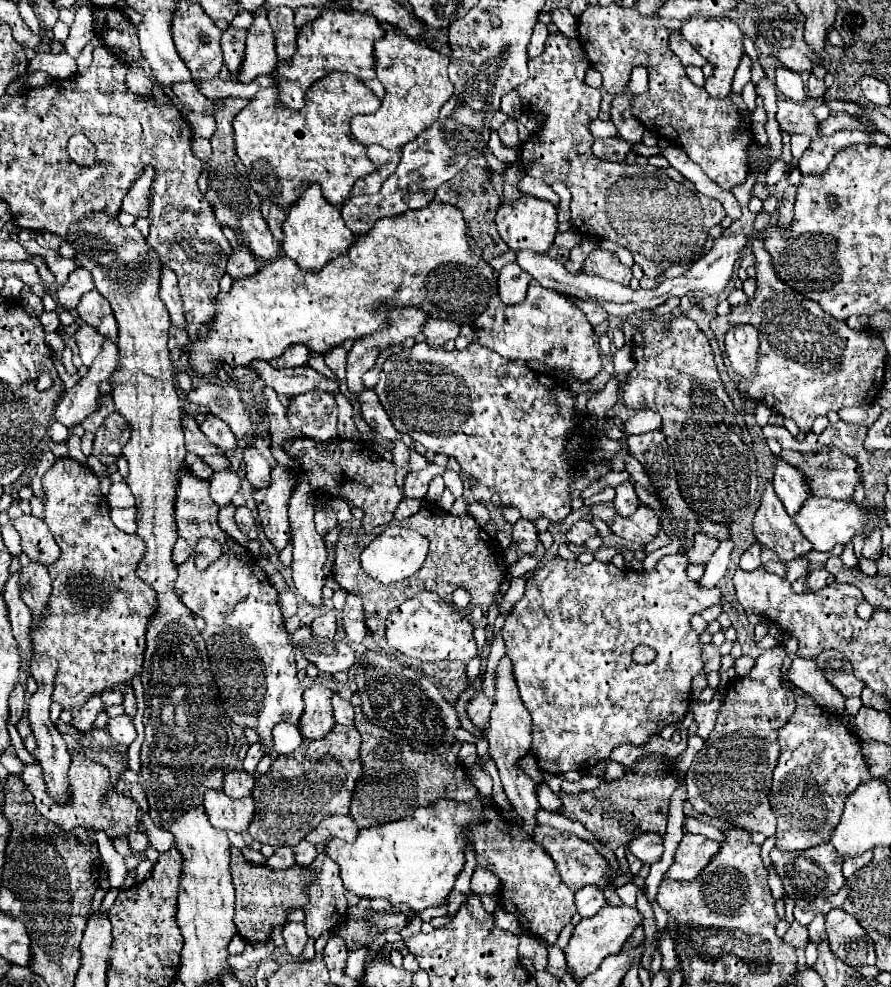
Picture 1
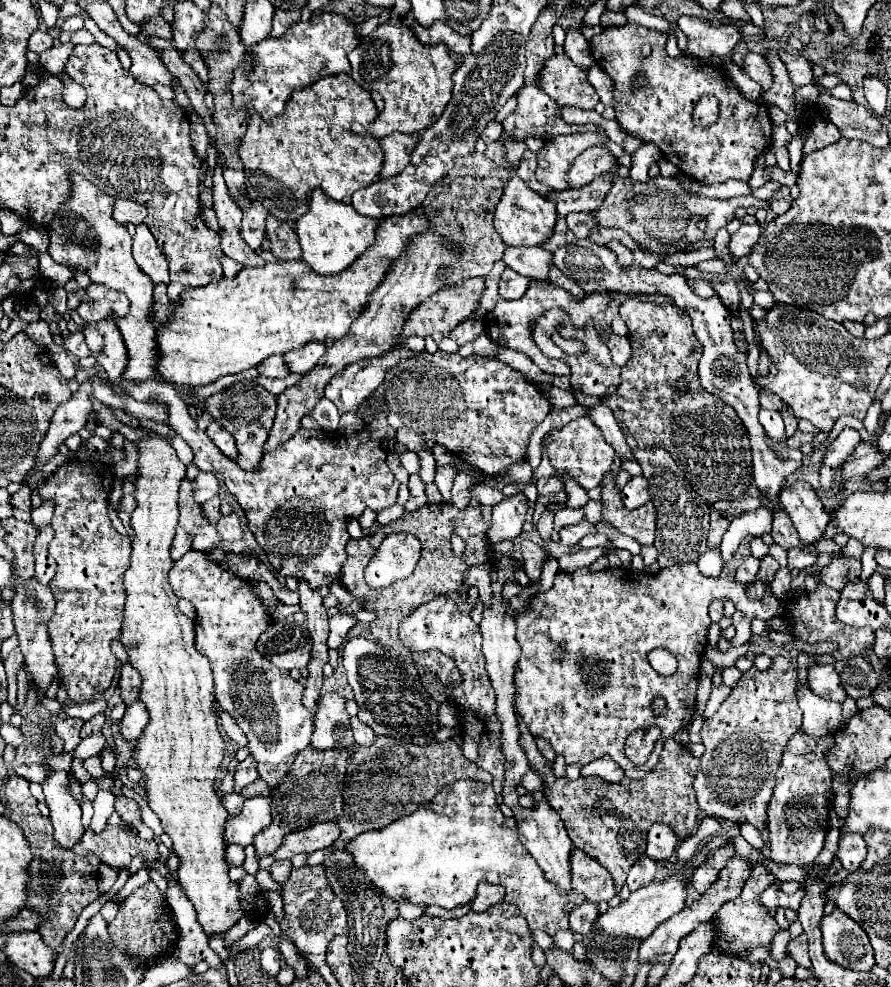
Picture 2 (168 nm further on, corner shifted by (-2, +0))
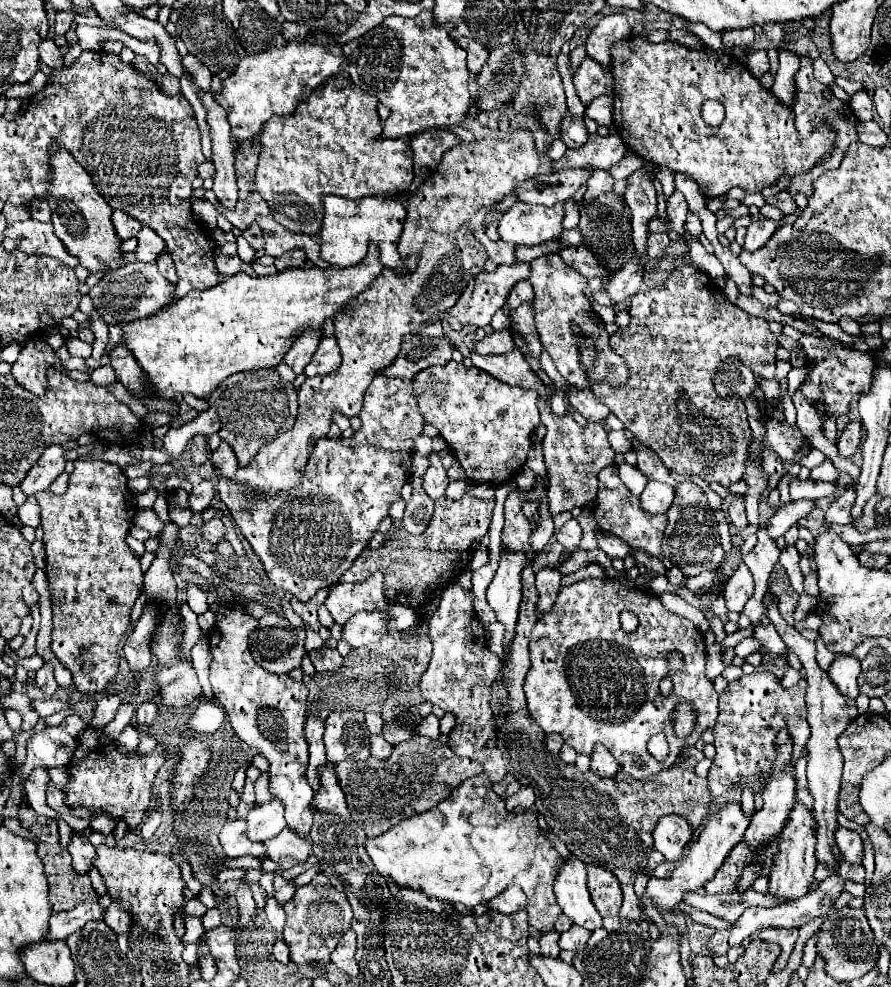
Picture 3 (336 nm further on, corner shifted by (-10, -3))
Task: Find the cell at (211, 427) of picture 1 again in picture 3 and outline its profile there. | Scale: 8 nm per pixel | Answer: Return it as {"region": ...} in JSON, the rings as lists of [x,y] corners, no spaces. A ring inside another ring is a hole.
{"region":[[[220,443],[218,451],[212,453],[212,467],[218,477],[230,479],[236,473],[238,461],[236,461],[236,455],[232,455],[232,449],[228,447],[228,443]]]}

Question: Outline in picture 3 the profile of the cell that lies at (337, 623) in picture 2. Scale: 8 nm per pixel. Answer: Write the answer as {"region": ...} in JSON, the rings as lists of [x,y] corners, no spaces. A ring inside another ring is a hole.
{"region":[[[358,611],[342,631],[342,639],[348,641],[352,647],[364,647],[368,643],[374,643],[382,639],[388,629],[388,613],[384,611]]]}

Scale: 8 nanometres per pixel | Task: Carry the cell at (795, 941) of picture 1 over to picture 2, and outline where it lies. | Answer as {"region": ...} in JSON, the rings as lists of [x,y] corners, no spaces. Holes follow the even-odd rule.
{"region":[[[800,934],[798,938],[792,938],[788,942],[788,952],[790,956],[796,960],[796,964],[800,966],[810,966],[810,958],[808,958],[808,944],[806,944],[806,936]]]}

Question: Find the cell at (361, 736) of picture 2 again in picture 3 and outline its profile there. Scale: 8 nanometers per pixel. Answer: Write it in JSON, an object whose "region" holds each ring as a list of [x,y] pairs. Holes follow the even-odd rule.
{"region":[[[374,735],[374,737],[372,737],[372,743],[370,743],[370,753],[372,753],[372,757],[376,757],[376,759],[388,759],[390,753],[392,753],[392,745],[390,745],[384,737]]]}

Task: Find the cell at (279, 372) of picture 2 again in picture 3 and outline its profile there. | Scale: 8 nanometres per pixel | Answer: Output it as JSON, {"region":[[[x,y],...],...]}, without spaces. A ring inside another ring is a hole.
{"region":[[[324,329],[304,331],[304,335],[300,335],[300,339],[296,339],[296,343],[292,345],[292,349],[286,353],[284,363],[290,365],[296,375],[300,375],[304,371],[304,367],[308,365],[308,361],[312,359],[312,355],[314,355],[314,351],[316,351],[322,335],[324,335]]]}

